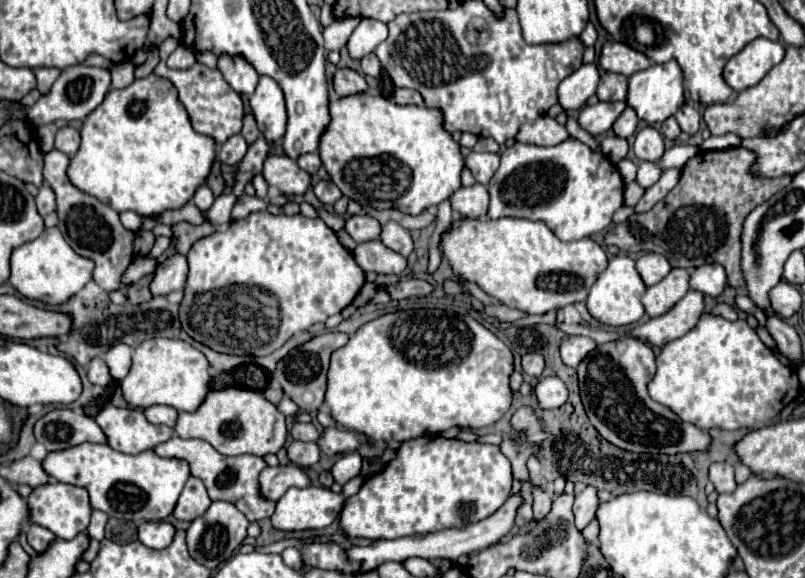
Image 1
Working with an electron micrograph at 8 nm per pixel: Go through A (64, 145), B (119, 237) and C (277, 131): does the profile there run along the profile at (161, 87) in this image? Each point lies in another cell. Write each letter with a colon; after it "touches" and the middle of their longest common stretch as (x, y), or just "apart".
A: touches (79, 142)
B: touches (85, 191)
C: apart

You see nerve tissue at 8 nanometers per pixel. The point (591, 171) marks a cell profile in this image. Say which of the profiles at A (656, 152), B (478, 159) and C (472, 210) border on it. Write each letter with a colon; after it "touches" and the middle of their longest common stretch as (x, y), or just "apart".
A: apart
B: touches (496, 169)
C: touches (488, 200)

